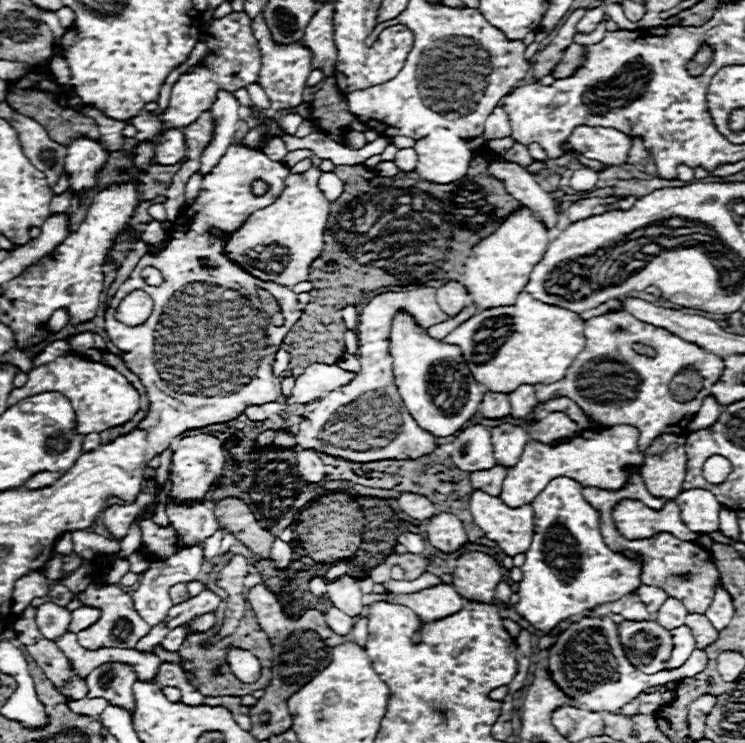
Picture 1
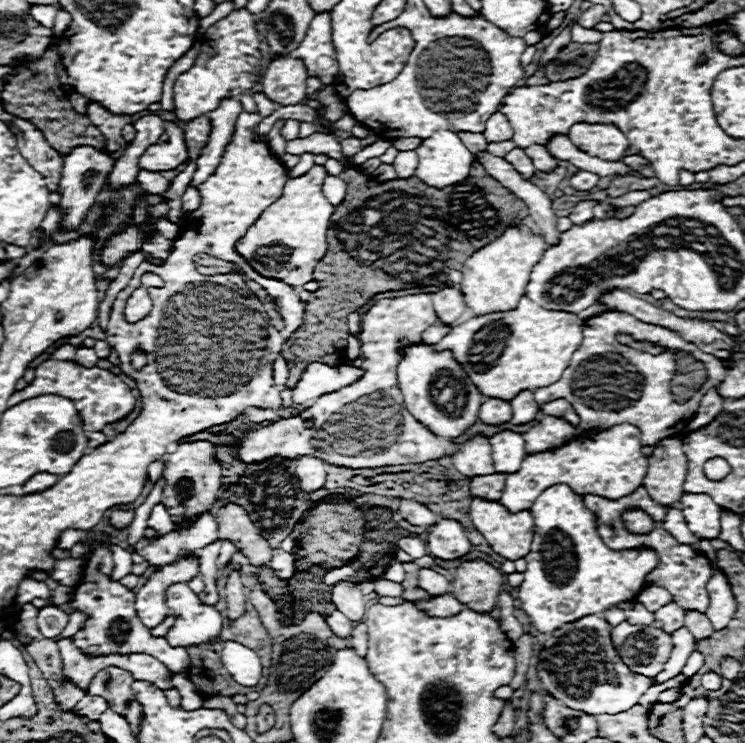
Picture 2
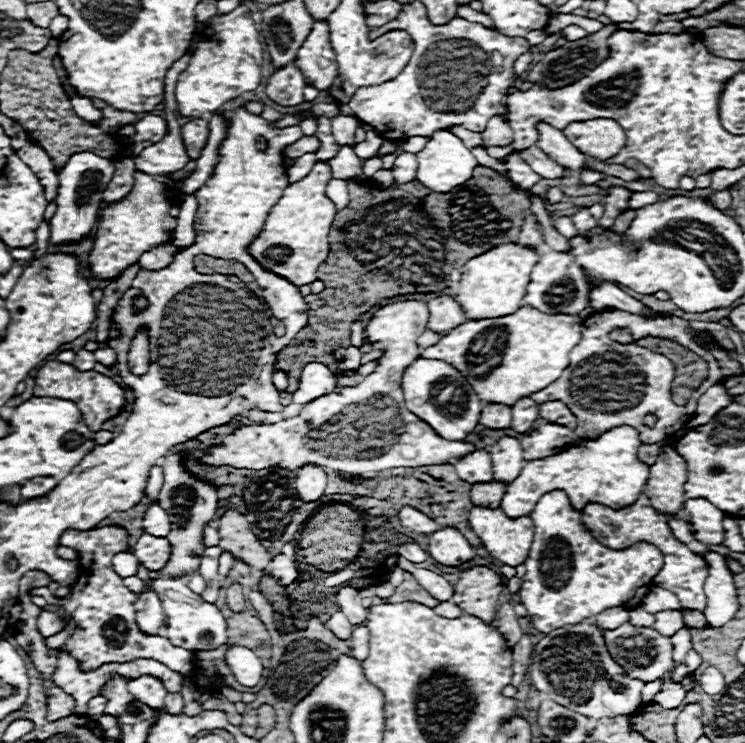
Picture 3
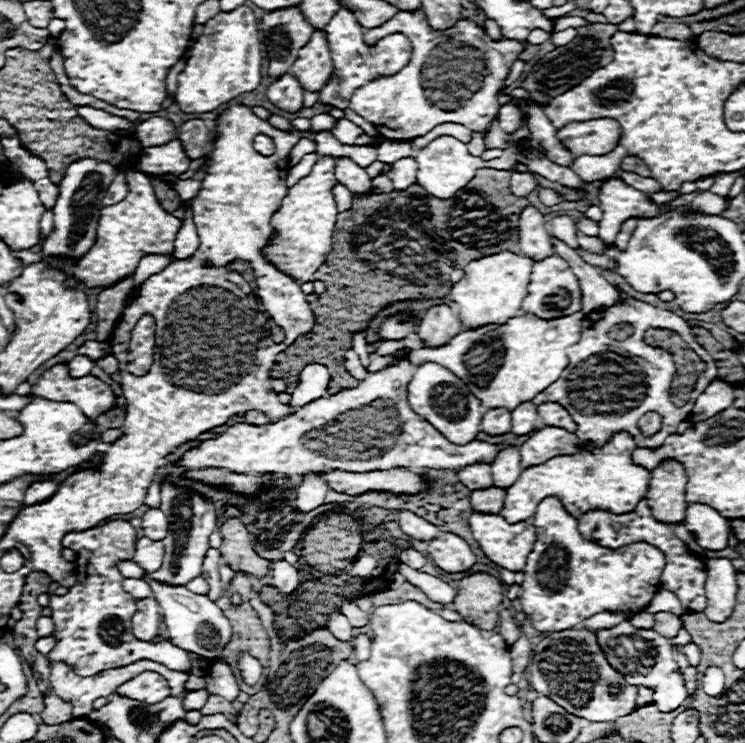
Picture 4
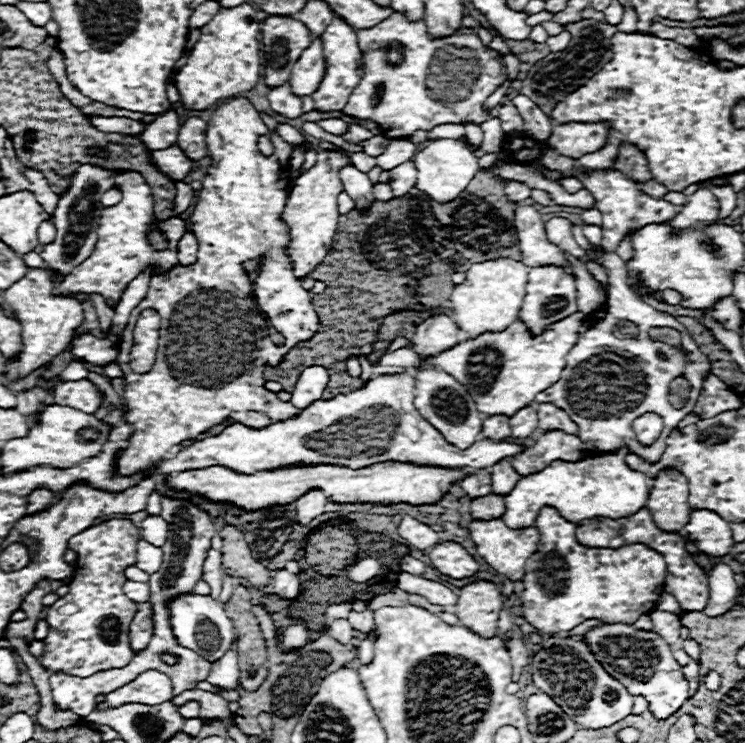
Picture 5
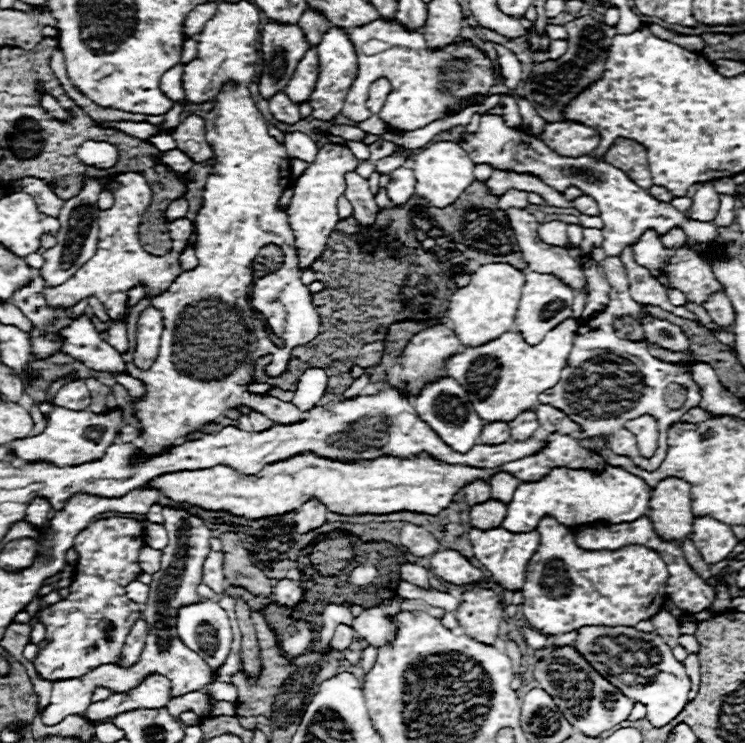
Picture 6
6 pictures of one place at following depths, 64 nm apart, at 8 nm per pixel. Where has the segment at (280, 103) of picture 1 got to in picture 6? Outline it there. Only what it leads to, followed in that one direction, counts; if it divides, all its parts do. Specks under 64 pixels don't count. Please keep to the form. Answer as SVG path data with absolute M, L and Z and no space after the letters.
M280 92L278 96L270 98L270 112L274 116L276 122L284 122L284 124L296 124L300 120L300 112L298 112L298 104L290 102L288 96L284 96L284 92Z

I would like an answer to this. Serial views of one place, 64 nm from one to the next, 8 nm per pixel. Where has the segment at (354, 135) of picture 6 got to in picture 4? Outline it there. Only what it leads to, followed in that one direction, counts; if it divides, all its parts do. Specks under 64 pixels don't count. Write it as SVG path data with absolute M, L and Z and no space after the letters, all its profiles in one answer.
M318 114L310 122L316 124L316 130L314 132L318 132L318 130L332 130L334 124L336 124L336 118L330 116L330 114Z

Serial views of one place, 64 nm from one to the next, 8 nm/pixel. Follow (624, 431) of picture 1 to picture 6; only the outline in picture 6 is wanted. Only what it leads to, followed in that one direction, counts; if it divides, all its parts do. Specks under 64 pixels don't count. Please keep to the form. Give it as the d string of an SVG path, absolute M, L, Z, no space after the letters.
M554 468L542 482L520 484L514 492L512 502L508 504L508 514L502 526L510 532L532 532L538 528L538 522L544 516L556 518L560 524L568 528L592 524L592 522L610 522L622 524L632 522L648 514L650 506L650 488L638 476L622 470L610 468L600 476L592 476L586 470L570 470L570 468Z

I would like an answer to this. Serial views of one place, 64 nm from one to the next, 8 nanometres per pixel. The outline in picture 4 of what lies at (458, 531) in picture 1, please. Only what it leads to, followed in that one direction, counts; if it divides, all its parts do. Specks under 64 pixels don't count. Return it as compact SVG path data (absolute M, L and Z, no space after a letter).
M442 534L436 540L432 540L428 546L428 552L430 552L430 558L434 560L434 564L450 574L466 572L478 560L472 554L470 546L454 534Z

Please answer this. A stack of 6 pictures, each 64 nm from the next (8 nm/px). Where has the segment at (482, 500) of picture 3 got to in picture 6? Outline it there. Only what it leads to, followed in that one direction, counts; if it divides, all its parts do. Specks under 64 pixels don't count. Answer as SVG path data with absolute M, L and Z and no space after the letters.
M488 500L486 504L478 504L470 510L470 524L480 530L490 530L502 524L506 516L506 506L498 500Z

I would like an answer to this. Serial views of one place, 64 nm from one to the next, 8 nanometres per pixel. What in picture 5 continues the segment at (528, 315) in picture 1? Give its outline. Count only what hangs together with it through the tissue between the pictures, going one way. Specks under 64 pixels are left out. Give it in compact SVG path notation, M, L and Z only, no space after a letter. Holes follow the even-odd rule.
M576 312L574 316L552 324L534 340L522 322L514 322L504 332L460 342L452 350L430 358L428 364L436 364L446 374L464 384L476 402L478 412L486 416L502 414L512 418L518 410L530 406L538 392L544 392L560 380L560 374L566 366L566 354L578 340L578 328L582 326L582 320L586 320L586 314ZM400 348L396 352L388 352L386 356L380 358L378 366L416 366L420 360L418 360L418 354L412 352L410 348Z

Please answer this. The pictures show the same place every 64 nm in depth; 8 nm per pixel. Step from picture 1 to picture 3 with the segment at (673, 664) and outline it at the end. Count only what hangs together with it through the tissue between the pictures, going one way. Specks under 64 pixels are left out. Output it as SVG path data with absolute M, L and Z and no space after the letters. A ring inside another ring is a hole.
M682 628L682 630L678 630L678 632L672 636L672 646L674 662L676 662L676 664L678 664L678 662L684 662L688 650L692 648L692 640L690 640L688 628ZM658 679L654 682L646 683L641 692L641 703L652 700L654 695L660 690L663 682L663 679Z

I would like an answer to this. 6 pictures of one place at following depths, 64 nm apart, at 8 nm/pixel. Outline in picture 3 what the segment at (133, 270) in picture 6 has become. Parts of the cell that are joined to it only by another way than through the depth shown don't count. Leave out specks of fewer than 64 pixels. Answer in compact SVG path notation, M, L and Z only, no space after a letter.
M134 172L134 188L130 190L130 194L124 200L108 206L106 214L100 216L94 248L90 250L86 260L88 270L94 278L114 280L128 266L138 262L138 258L144 252L168 242L166 234L176 230L176 218L170 216L170 206L162 192L166 192L170 186L172 186L172 180L164 176Z

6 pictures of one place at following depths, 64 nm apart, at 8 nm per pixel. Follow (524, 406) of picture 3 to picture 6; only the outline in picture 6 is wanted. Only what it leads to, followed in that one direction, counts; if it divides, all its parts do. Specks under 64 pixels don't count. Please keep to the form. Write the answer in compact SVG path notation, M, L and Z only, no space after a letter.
M522 412L522 416L518 416L518 420L510 422L510 436L512 440L526 440L530 438L538 428L538 420L534 412Z

